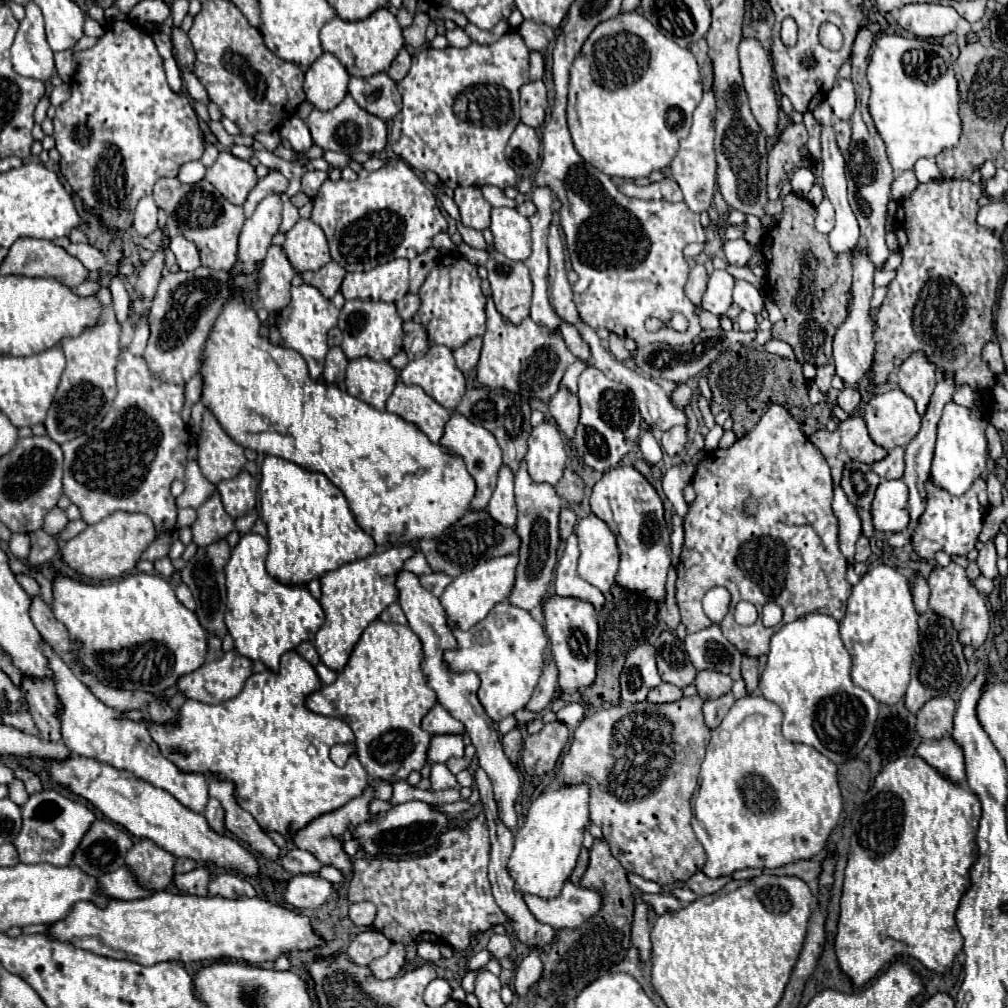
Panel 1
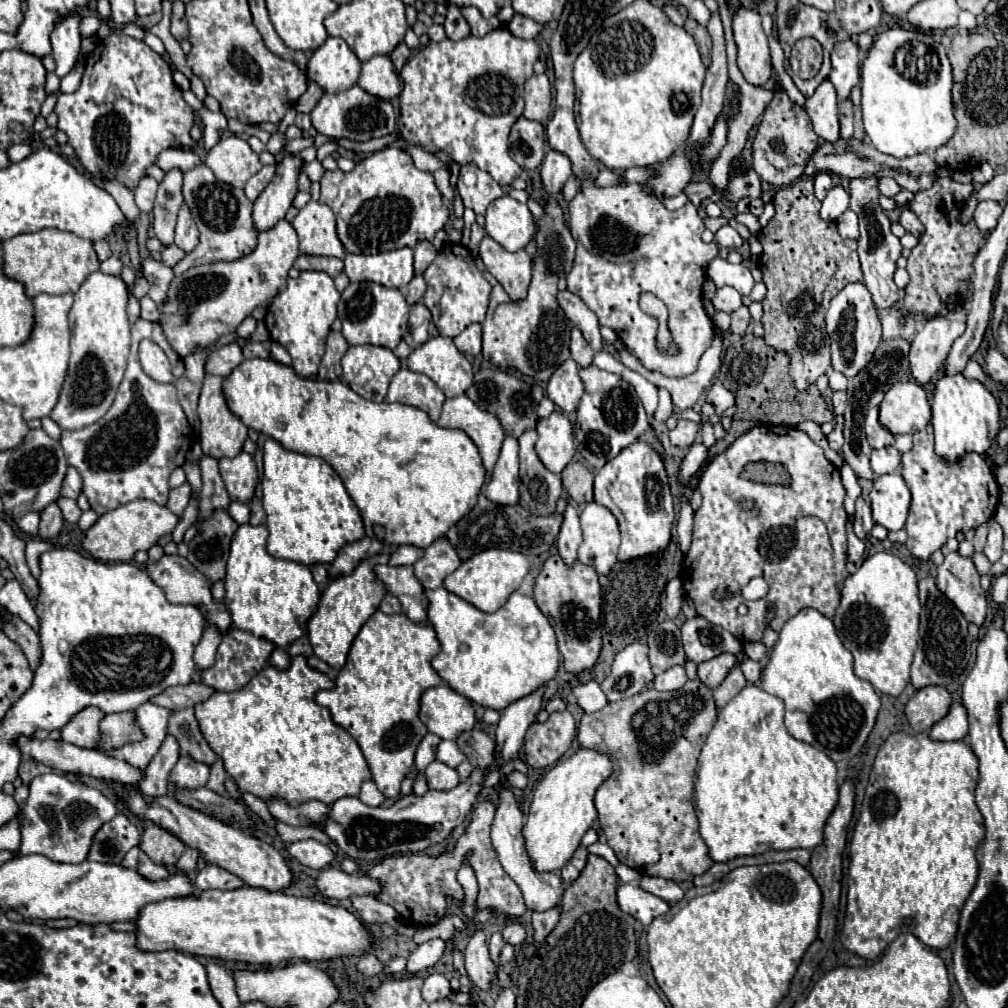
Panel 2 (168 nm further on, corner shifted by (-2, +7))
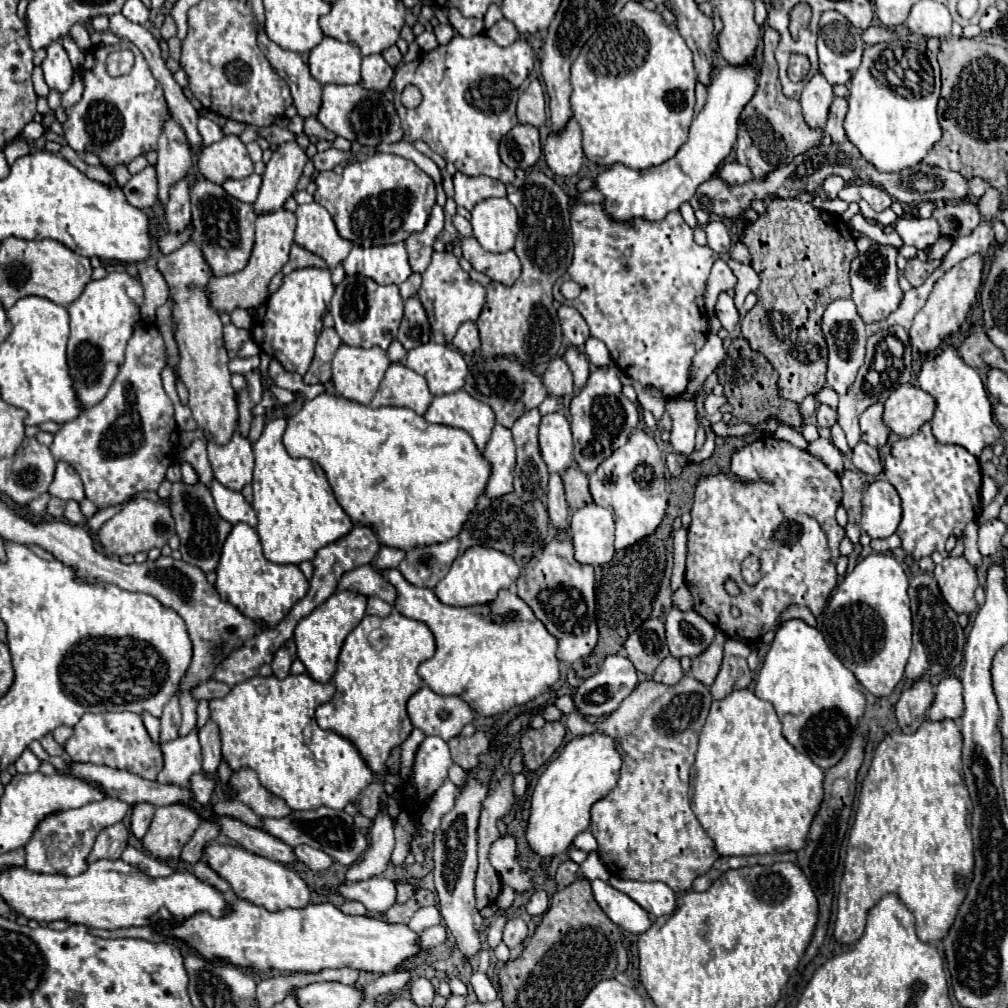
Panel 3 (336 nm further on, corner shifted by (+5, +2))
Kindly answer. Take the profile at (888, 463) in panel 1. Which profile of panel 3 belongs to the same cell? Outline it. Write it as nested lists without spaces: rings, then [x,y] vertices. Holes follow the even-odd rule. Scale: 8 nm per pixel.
[[[860,440],[860,444],[856,444],[856,448],[852,448],[852,464],[868,476],[878,476],[882,472],[882,462],[878,456],[878,450],[872,448],[870,444],[864,444],[862,440]]]

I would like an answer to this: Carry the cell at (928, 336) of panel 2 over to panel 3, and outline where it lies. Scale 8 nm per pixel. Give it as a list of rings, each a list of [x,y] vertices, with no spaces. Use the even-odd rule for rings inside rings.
[[[972,254],[966,260],[958,262],[954,268],[950,268],[934,284],[934,290],[930,292],[926,306],[916,314],[914,324],[910,328],[910,344],[914,350],[918,350],[920,354],[928,354],[928,352],[938,350],[938,346],[944,342],[944,338],[948,338],[952,332],[956,332],[964,324],[968,310],[974,304],[976,292],[978,292],[980,282],[982,282],[982,268],[984,268],[984,256]]]

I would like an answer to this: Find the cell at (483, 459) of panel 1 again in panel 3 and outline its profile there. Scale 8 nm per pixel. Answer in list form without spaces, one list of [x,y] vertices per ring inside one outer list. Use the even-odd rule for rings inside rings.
[[[464,390],[436,396],[430,402],[424,418],[432,424],[446,424],[466,430],[480,450],[484,450],[484,444],[488,442],[488,436],[492,434],[496,422],[492,408],[468,396]]]

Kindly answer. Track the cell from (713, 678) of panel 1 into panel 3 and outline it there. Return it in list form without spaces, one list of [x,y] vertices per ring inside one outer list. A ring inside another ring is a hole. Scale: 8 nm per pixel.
[[[716,628],[716,636],[712,640],[712,644],[692,660],[692,676],[696,680],[700,680],[706,686],[712,686],[712,682],[716,680],[718,672],[720,672],[720,664],[722,664],[722,652],[724,652],[724,642],[728,640],[728,636],[724,636],[724,632],[720,632]]]

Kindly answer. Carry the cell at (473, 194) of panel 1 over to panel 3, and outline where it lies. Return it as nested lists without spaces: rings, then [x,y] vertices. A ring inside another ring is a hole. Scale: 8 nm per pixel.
[[[462,172],[454,174],[454,202],[466,210],[472,210],[478,202],[492,196],[506,196],[506,186],[494,182],[490,176],[466,176]]]

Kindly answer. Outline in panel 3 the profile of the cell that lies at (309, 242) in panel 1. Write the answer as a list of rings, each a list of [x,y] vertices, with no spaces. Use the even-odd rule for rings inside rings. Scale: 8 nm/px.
[[[316,202],[300,204],[296,210],[296,218],[298,228],[294,242],[324,258],[330,270],[336,268],[352,250],[354,244],[338,234],[334,220],[324,206]]]

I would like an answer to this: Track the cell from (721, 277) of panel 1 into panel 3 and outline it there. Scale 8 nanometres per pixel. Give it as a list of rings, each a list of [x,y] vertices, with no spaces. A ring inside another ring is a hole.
[[[722,292],[722,294],[718,296],[716,316],[718,316],[718,320],[722,322],[722,328],[726,328],[728,332],[732,332],[732,330],[736,328],[736,324],[738,324],[740,314],[738,314],[738,310],[736,310],[736,306],[734,306],[734,300],[732,300],[726,292]]]

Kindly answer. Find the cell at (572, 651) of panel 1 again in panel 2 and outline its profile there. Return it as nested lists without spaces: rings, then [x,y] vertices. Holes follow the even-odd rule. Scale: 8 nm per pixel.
[[[559,555],[549,557],[535,581],[535,603],[555,629],[565,671],[581,673],[591,669],[601,649],[601,587],[595,569],[579,561],[567,567]]]

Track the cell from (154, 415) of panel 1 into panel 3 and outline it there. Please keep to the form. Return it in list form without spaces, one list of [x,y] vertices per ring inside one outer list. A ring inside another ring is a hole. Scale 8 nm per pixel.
[[[140,322],[134,330],[134,336],[128,342],[126,360],[120,366],[120,372],[114,384],[110,386],[106,398],[100,404],[84,410],[76,420],[62,424],[60,430],[54,434],[54,442],[50,444],[52,456],[56,460],[68,462],[80,474],[84,482],[86,498],[92,500],[98,506],[98,510],[120,504],[142,490],[156,492],[160,482],[166,478],[166,470],[174,460],[172,456],[176,454],[178,428],[174,420],[174,406],[162,388],[160,372],[164,370],[164,366],[166,366],[164,340],[156,324]]]

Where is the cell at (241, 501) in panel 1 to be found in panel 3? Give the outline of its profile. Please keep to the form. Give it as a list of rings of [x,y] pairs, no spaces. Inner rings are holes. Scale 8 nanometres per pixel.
[[[234,430],[232,438],[222,446],[214,444],[214,440],[208,438],[208,460],[212,464],[214,478],[226,488],[240,492],[244,484],[252,482],[252,444],[248,438],[240,436],[238,430]]]

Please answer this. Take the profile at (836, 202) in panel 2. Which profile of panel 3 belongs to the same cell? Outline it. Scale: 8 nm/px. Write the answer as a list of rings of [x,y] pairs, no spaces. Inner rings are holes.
[[[828,176],[828,178],[824,180],[824,184],[822,184],[822,190],[824,190],[824,196],[826,196],[826,198],[834,200],[836,194],[838,194],[838,190],[842,190],[844,186],[846,186],[846,182],[844,182],[842,176]]]

